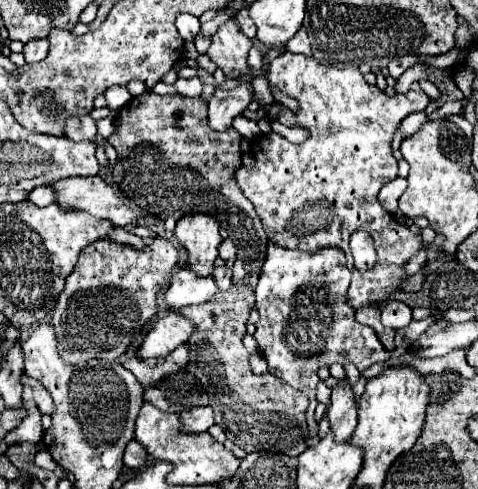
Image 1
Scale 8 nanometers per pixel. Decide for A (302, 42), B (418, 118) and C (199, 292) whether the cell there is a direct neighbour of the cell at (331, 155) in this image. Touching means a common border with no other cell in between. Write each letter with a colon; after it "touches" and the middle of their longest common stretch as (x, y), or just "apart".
A: touches (299, 53)
B: touches (400, 124)
C: apart

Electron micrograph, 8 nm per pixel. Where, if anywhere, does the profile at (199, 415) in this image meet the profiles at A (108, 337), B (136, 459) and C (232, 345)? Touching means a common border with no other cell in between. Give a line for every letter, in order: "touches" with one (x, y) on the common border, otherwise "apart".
A: apart
B: apart
C: touches (213, 412)

